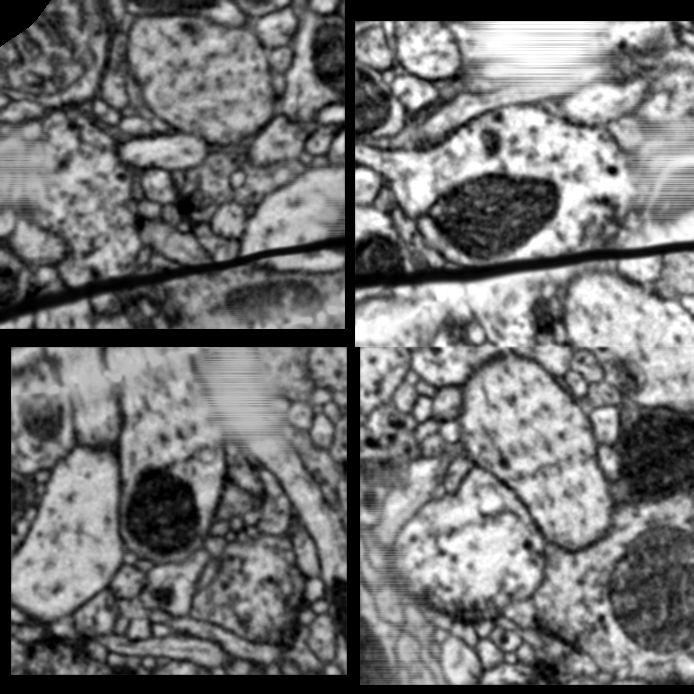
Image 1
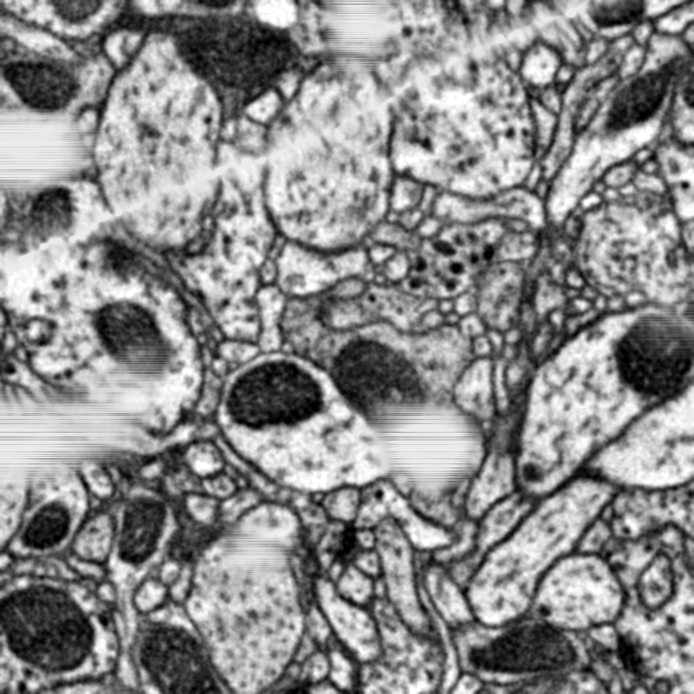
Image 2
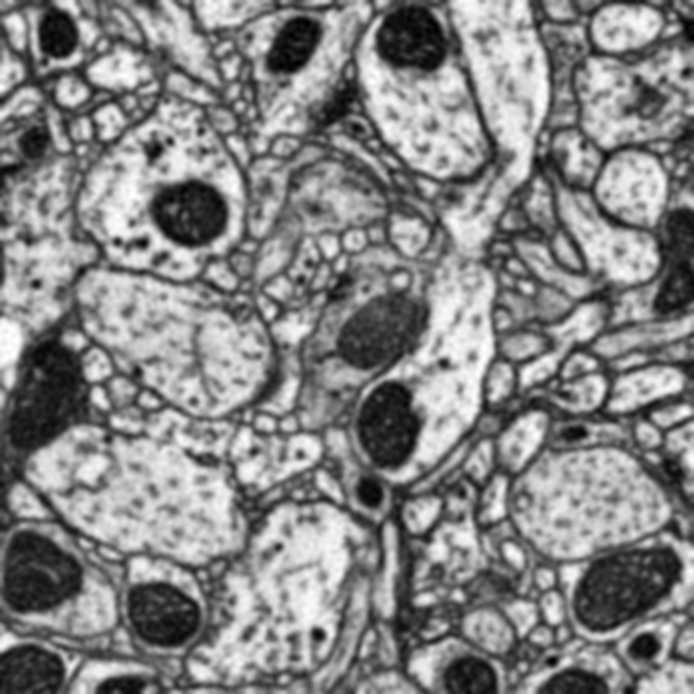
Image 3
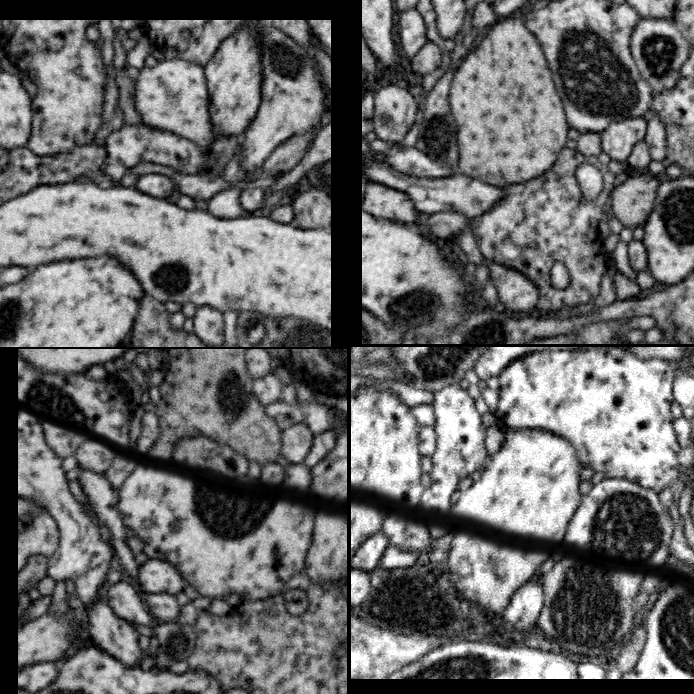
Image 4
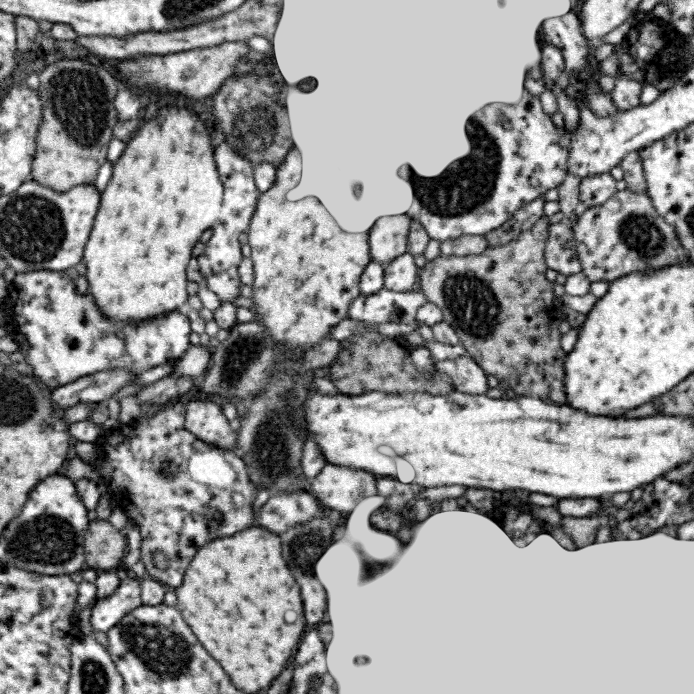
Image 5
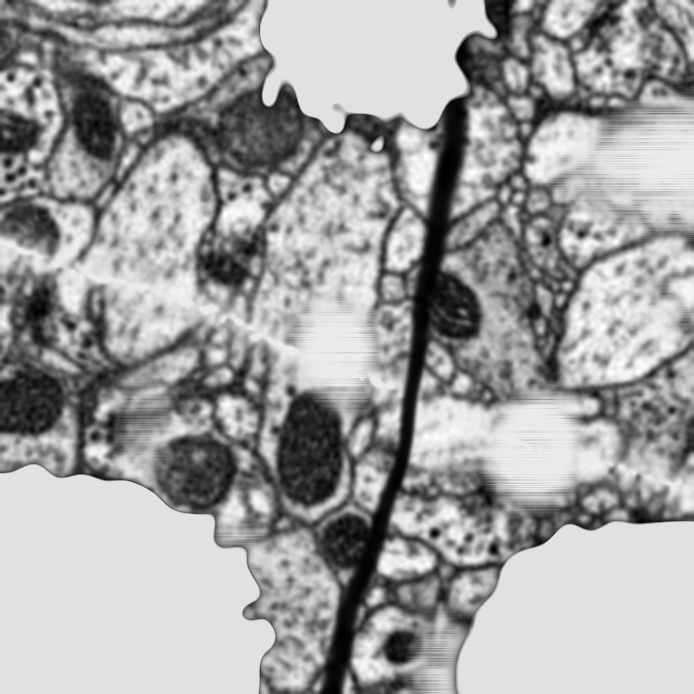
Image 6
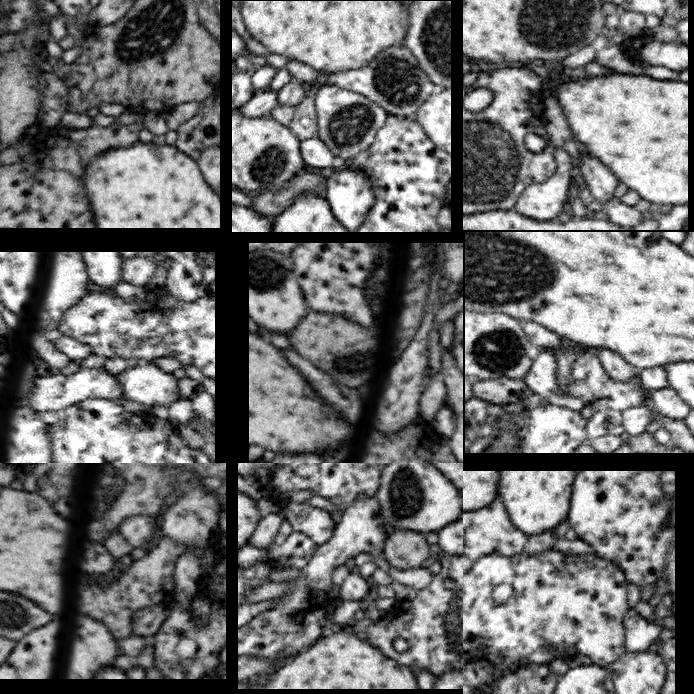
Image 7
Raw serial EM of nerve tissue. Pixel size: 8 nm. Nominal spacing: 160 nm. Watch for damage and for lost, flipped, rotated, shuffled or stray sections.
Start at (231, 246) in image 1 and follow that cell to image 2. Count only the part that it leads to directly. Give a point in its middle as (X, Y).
(381, 501)

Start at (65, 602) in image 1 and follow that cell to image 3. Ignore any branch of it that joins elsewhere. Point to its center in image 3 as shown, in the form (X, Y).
(406, 418)

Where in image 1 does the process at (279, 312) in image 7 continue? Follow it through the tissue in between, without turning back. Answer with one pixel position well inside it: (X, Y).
(641, 263)

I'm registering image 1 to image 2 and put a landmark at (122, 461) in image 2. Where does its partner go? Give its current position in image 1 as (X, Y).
(410, 125)

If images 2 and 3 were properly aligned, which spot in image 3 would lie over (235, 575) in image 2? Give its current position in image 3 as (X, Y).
(552, 510)

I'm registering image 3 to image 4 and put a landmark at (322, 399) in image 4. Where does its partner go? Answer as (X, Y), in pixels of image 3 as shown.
(318, 311)

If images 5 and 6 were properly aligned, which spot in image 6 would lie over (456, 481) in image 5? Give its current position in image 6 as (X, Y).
(449, 481)

